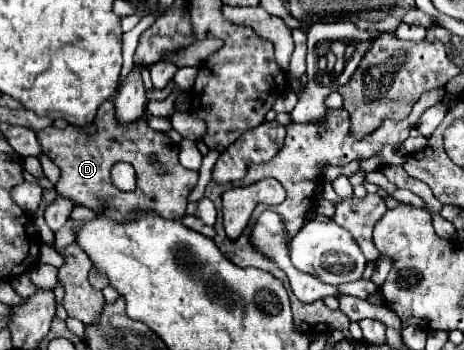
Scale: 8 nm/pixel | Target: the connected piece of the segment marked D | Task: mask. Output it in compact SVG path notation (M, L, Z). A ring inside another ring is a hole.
M107 100L95 118L95 134L87 134L77 126L57 130L53 126L39 130L37 138L45 156L49 156L61 170L61 178L55 190L67 198L73 198L79 206L87 206L97 214L107 214L111 220L127 222L135 212L155 212L167 220L179 220L185 216L187 196L197 184L197 172L179 164L177 156L169 156L169 138L163 132L155 132L147 126L149 114L129 126L115 122L113 102ZM117 162L129 162L135 168L135 190L123 192L111 182L111 166Z

